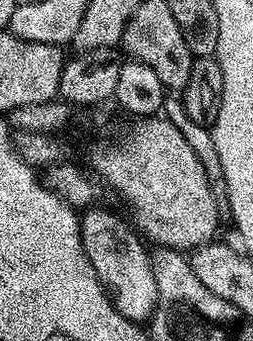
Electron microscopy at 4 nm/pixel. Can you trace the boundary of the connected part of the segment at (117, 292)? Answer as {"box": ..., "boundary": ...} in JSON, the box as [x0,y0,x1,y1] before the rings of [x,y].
{"box":[79,206,157,322],"boundary":[[[92,206],[79,216],[85,254],[101,286],[107,289],[113,306],[121,314],[125,314],[125,318],[136,322],[150,321],[157,306],[157,278],[153,278],[148,245],[124,217],[123,221],[117,213],[110,212],[111,210],[107,206]]]}

